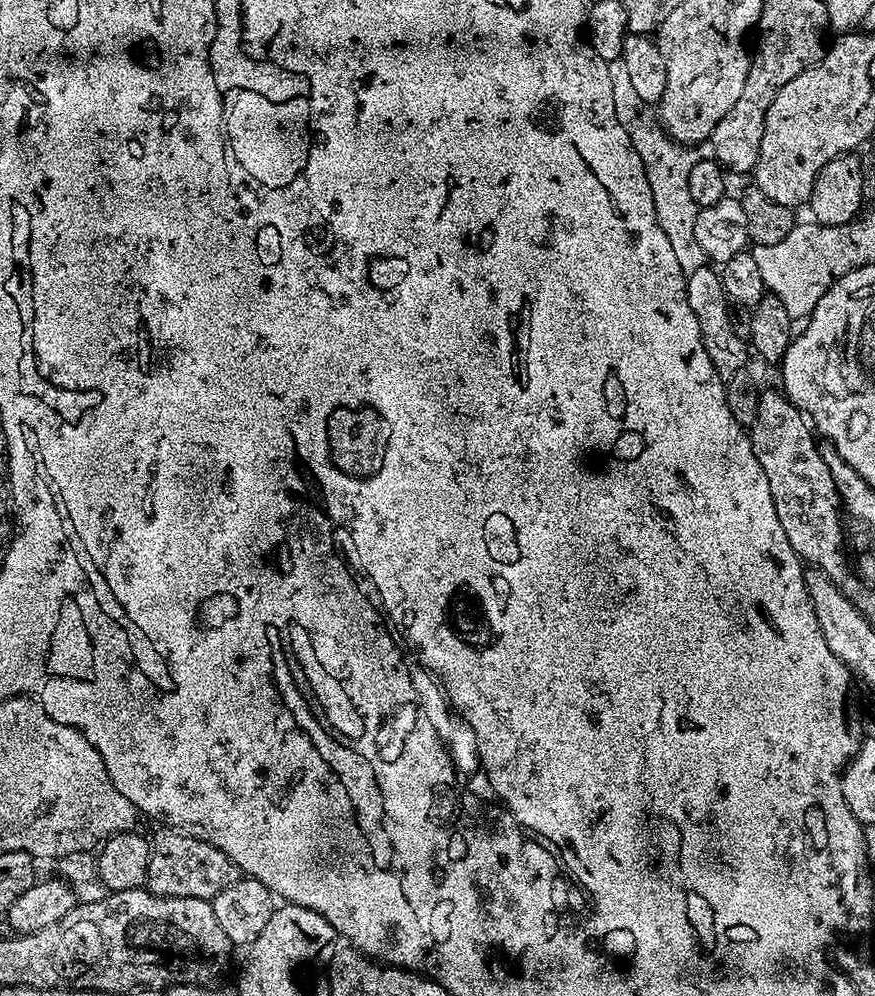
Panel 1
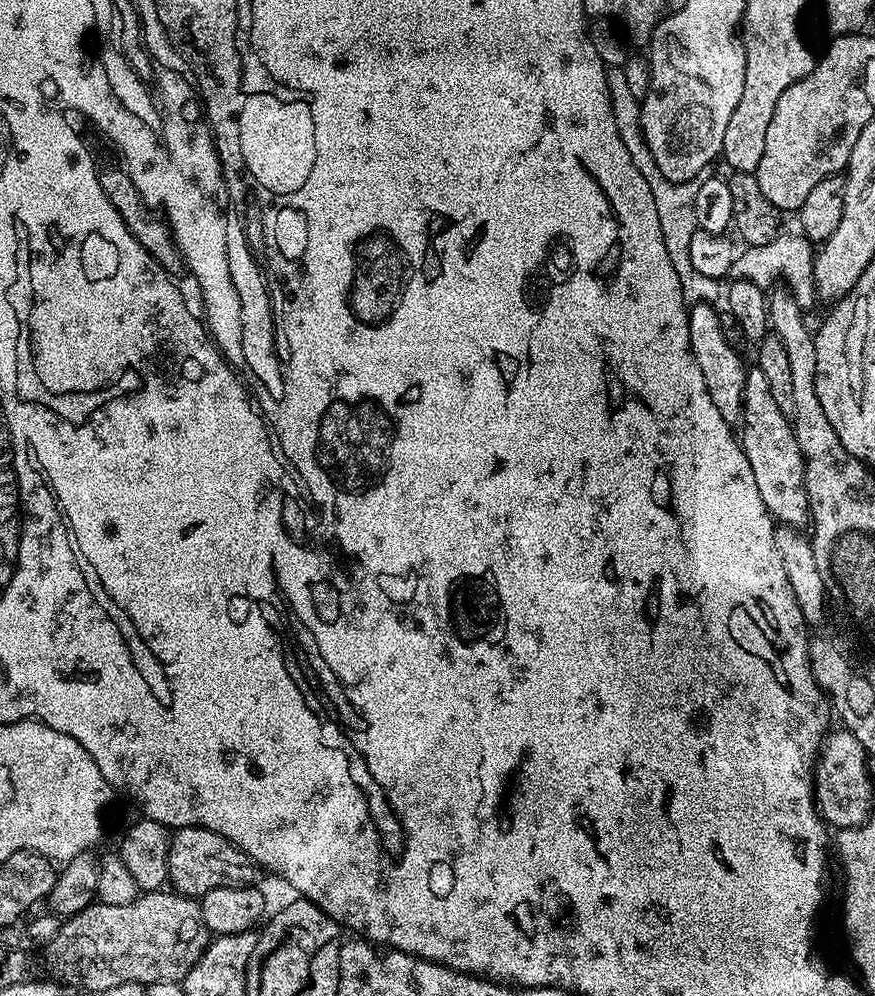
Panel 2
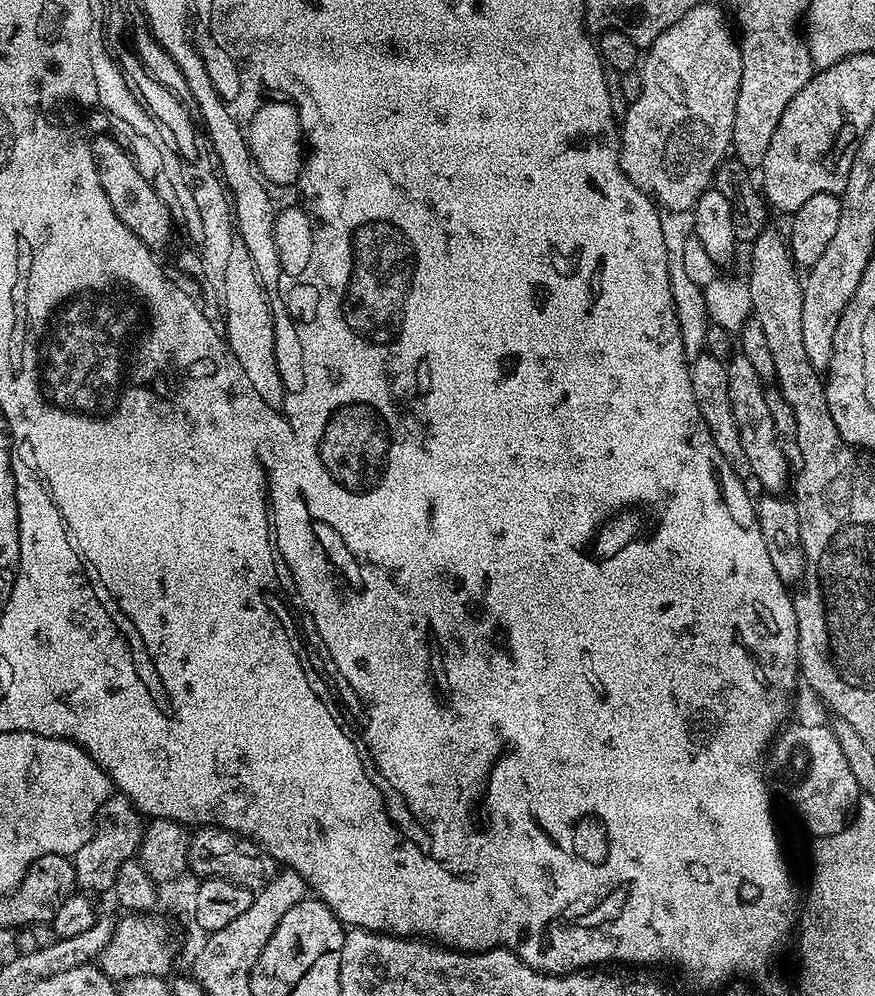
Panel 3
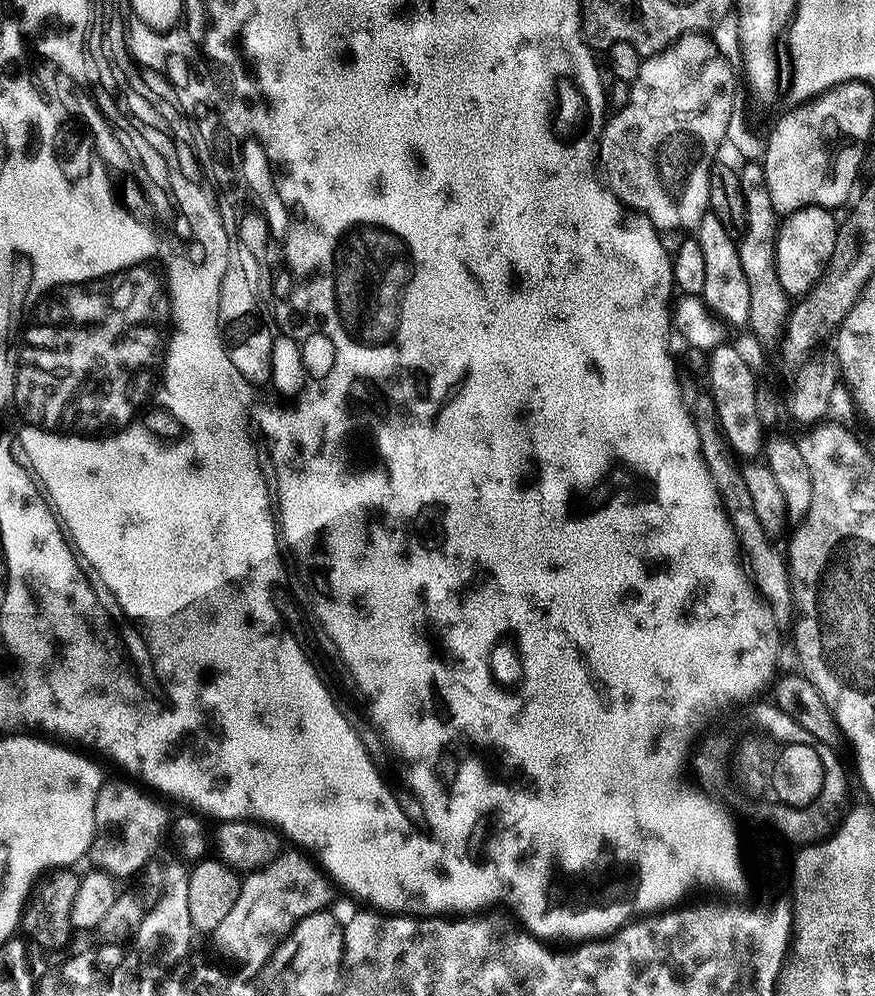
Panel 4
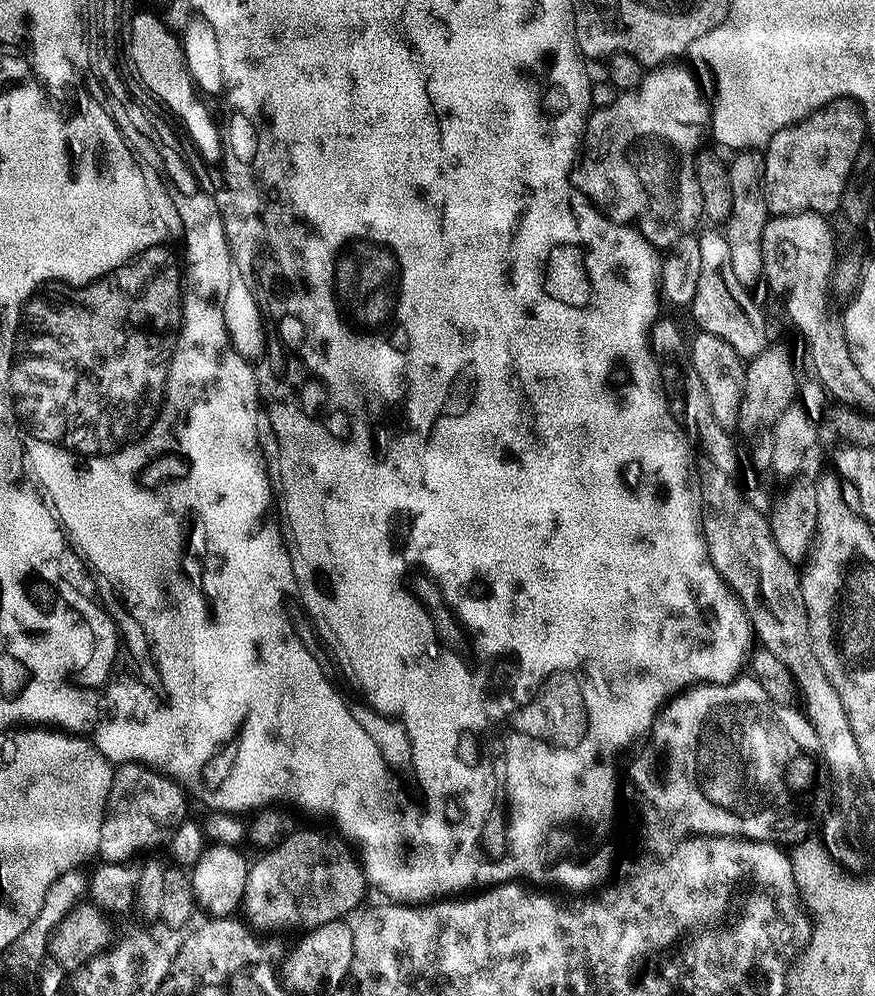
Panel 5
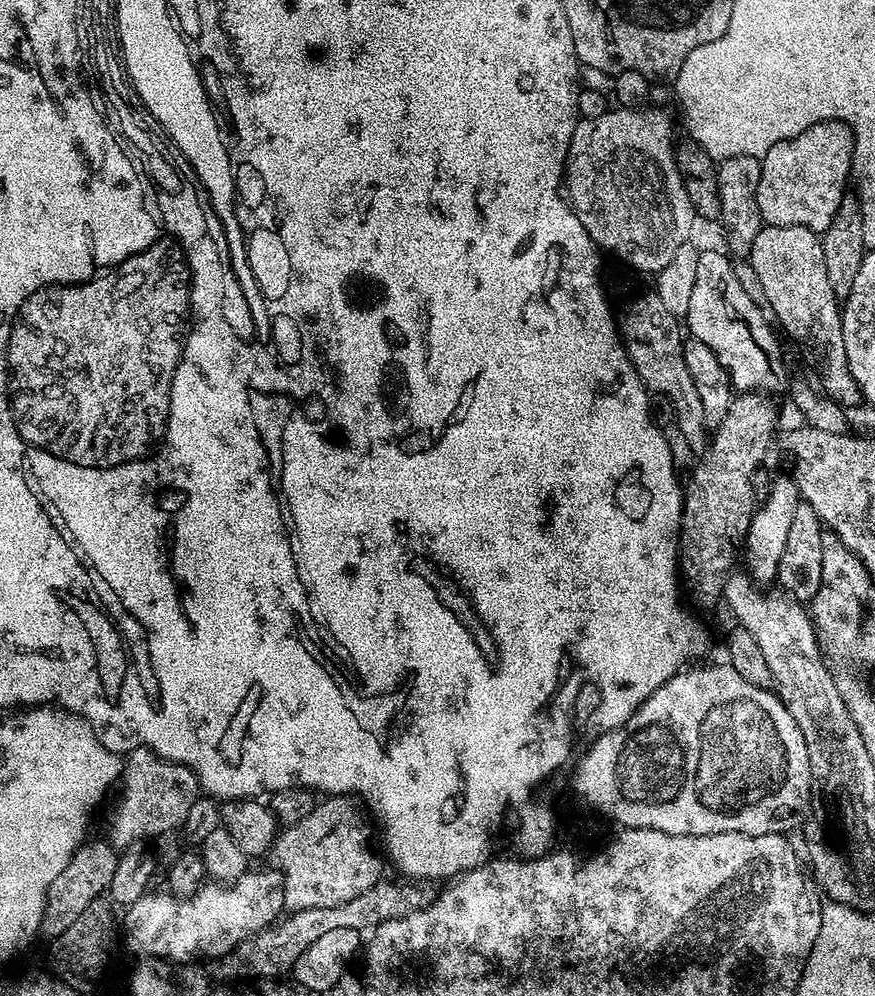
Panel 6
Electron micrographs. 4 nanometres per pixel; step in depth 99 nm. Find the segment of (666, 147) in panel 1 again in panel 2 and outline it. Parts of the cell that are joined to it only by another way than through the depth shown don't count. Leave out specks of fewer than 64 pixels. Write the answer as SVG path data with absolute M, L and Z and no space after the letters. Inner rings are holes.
M623 70L608 72L608 89L614 110L614 126L618 126L618 134L622 138L626 150L630 150L630 158L634 162L634 166L638 166L642 178L646 178L646 186L650 186L650 194L654 194L654 206L658 209L658 226L662 226L662 242L666 242L666 254L670 254L670 262L674 262L678 282L682 282L682 294L685 301L711 301L713 299L711 296L718 288L717 281L698 274L698 270L694 270L694 266L690 263L690 238L694 238L694 234L698 230L694 218L696 184L692 182L675 184L672 180L664 177L662 170L658 170L642 134L640 100L634 94L630 94L630 86L626 83L626 74Z

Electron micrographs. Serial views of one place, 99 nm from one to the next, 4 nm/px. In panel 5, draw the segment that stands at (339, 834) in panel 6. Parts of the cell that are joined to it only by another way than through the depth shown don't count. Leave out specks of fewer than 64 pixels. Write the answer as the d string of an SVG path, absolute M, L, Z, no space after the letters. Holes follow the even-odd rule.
M294 830L281 844L267 849L261 856L264 857L257 864L255 861L249 867L242 905L243 919L257 933L284 932L287 928L298 927L299 924L302 926L301 929L311 930L331 920L344 920L348 915L351 917L365 903L364 869L353 855L351 857L343 852L330 837L323 836L320 832Z

